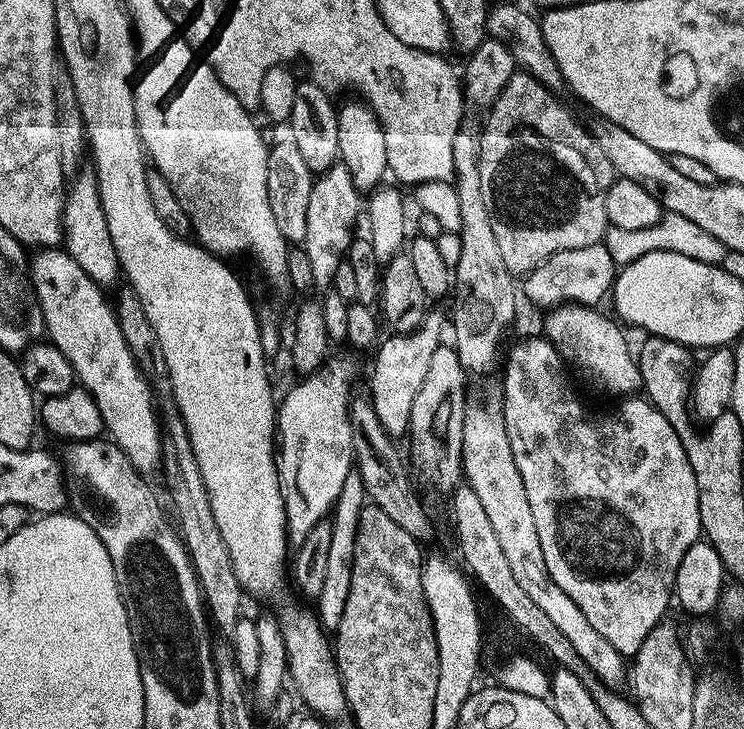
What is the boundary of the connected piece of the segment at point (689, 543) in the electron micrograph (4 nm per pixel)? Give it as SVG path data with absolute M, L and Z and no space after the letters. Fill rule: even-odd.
M547 339L524 340L512 352L508 360L508 374L504 378L504 400L502 407L510 446L514 450L514 458L518 466L518 474L522 474L522 482L526 482L526 498L530 498L530 510L534 510L534 526L538 526L538 538L542 542L542 551L549 574L558 586L567 589L570 598L577 604L582 614L589 619L594 630L606 638L615 650L625 658L634 658L642 650L646 638L665 619L668 607L674 604L676 579L680 567L684 564L686 554L695 544L701 543L704 527L702 526L702 510L698 506L698 478L694 478L694 470L690 466L690 458L686 454L683 442L678 438L674 426L666 422L666 418L647 399L624 398L609 416L600 416L595 420L588 416L572 380L568 377L569 365L554 345Z

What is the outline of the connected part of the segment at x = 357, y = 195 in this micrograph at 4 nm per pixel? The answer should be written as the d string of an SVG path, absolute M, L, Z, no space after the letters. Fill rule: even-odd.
M338 162L313 183L310 211L306 218L306 238L302 247L314 272L317 289L328 290L333 287L335 274L344 261L347 261L352 241L357 239L356 223L359 220L361 223L362 194L354 186L350 170L343 162Z

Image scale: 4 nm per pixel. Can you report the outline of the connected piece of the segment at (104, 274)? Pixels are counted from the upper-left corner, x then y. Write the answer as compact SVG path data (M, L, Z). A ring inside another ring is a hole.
M81 175L67 193L64 206L64 239L68 255L74 258L74 262L78 262L78 266L82 266L82 270L86 270L86 274L90 274L94 283L109 286L116 279L121 279L120 259L114 250L108 215L100 201L100 184L95 175Z

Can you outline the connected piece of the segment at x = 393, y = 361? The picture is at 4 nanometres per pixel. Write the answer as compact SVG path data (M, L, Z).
M440 312L434 313L433 316L432 313L425 315L424 323L417 332L389 335L389 340L385 344L383 341L375 353L377 356L376 365L372 368L370 401L385 434L393 441L399 442L403 436L405 439L409 435L414 402L422 391L422 385L426 383L426 374L430 371L434 354L442 346L443 340L440 339L444 336L444 324L446 328L445 313L444 316Z

